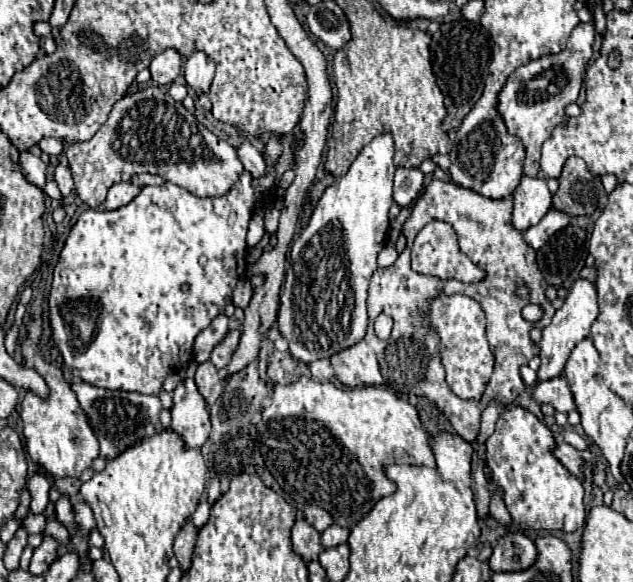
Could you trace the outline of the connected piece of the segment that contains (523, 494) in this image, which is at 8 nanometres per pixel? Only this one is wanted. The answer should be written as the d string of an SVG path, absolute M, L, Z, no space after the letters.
M523 407L503 411L499 415L495 433L487 441L487 465L491 471L487 489L493 495L501 487L503 503L507 505L513 523L519 529L549 529L573 533L585 525L583 485L555 457L555 447L555 433L529 409Z

